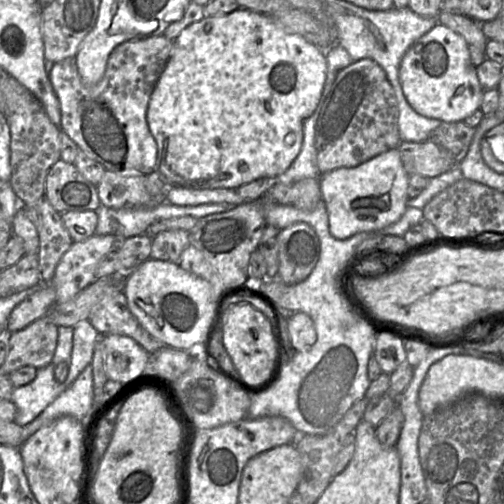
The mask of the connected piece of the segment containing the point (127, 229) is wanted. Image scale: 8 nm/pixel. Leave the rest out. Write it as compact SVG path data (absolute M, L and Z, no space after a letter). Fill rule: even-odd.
M166 201L155 207L112 209L100 205L96 210L98 223L96 235L114 235L119 240L145 234L155 222L191 216L200 219L212 214L231 210L237 205L229 203L201 204L197 206L177 206Z

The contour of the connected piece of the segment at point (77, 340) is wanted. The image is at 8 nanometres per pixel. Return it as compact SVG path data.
M88 320L78 322L73 328L73 348L68 376L62 383L68 387L92 362L97 340L101 336Z

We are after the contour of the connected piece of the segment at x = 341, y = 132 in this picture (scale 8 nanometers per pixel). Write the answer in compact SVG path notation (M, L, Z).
M361 59L359 61L354 61L352 64L341 70L335 82L332 85L332 88L329 94L326 96L325 100L322 102L322 94L319 102L319 116L315 128L315 149L316 149L316 163L320 174L330 172L338 168L347 168L358 166L381 153L384 153L390 149L397 148L400 143L399 130L398 130L398 118L399 118L399 109L397 104L397 99L395 92L389 83L386 73L381 68L379 64L371 59Z

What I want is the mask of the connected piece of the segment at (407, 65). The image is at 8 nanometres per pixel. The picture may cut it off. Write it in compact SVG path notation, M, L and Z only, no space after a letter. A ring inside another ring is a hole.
M437 24L404 54L399 67L404 96L415 112L441 122L461 122L480 110L483 92L464 38Z

